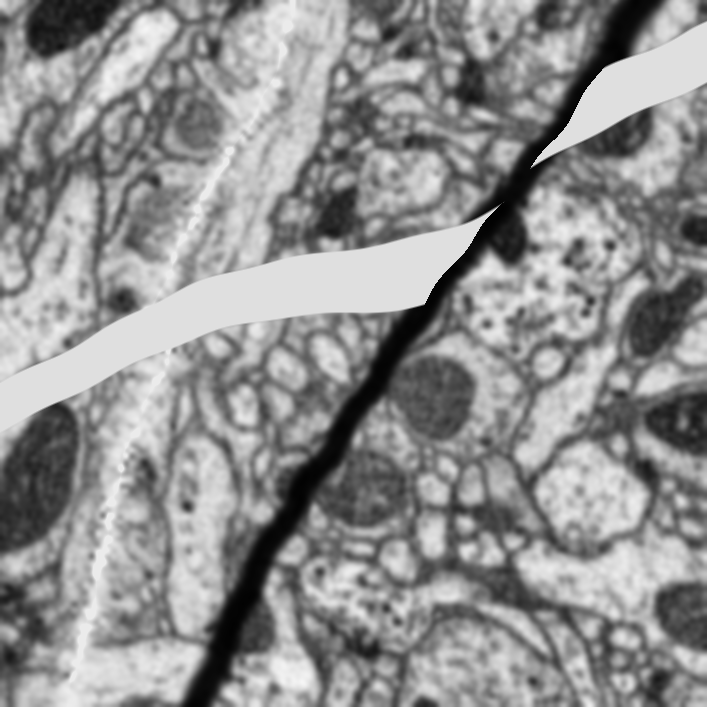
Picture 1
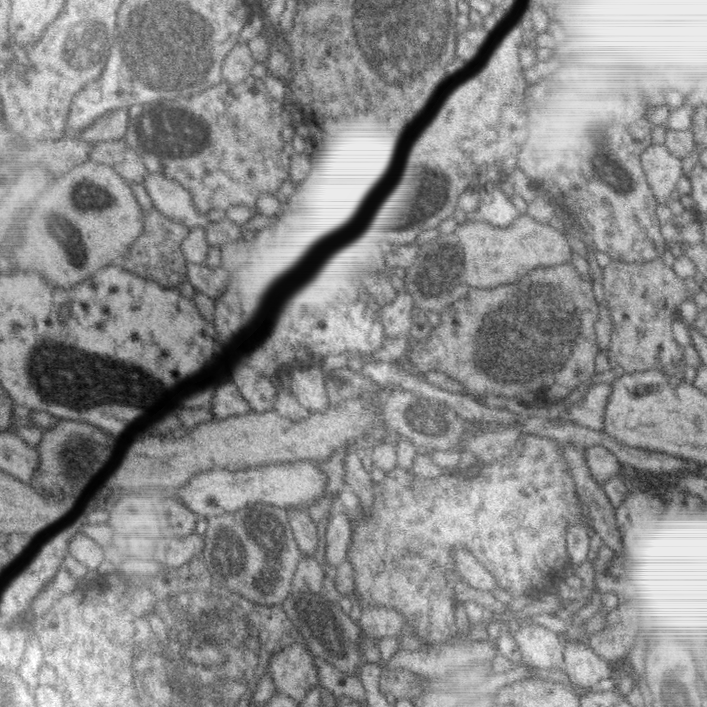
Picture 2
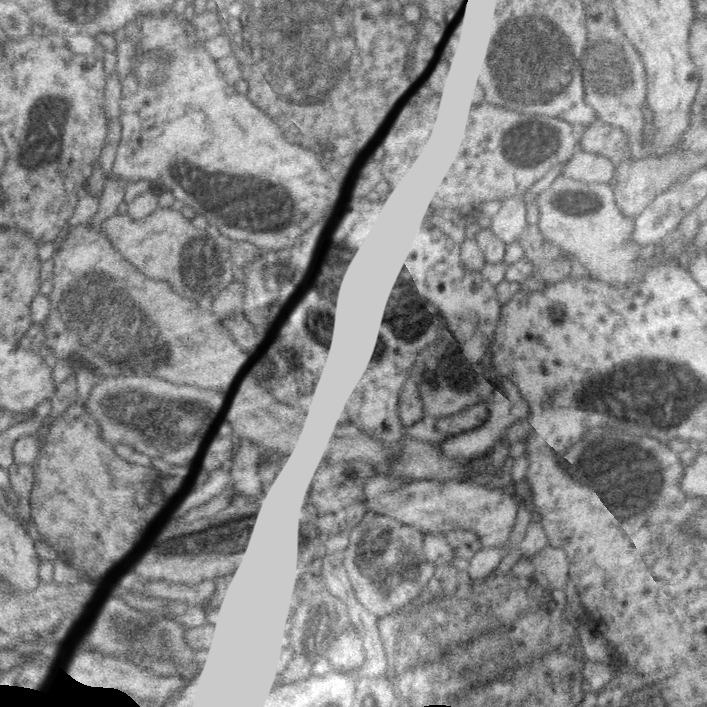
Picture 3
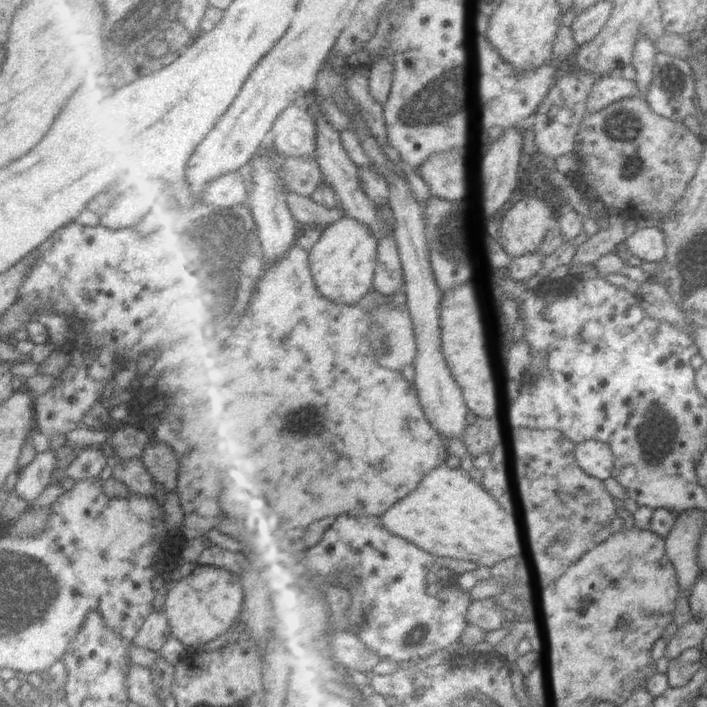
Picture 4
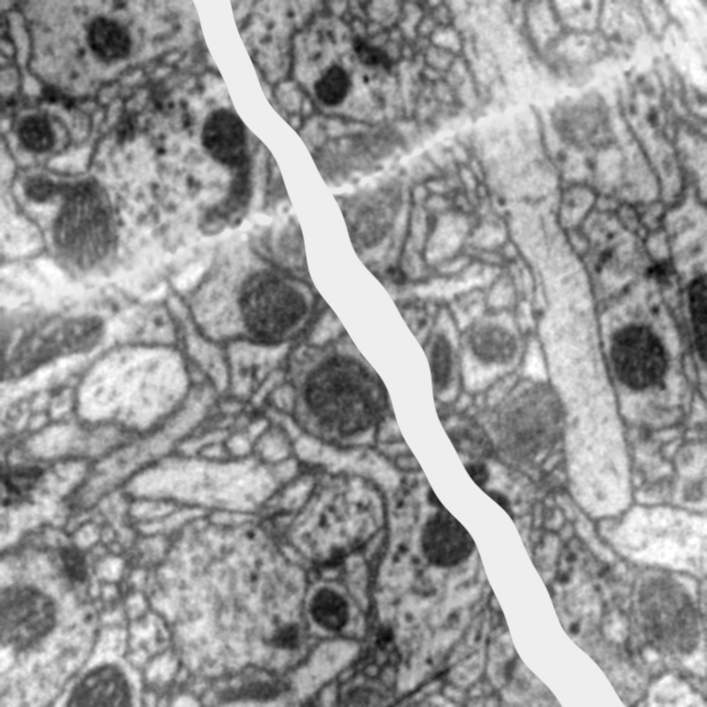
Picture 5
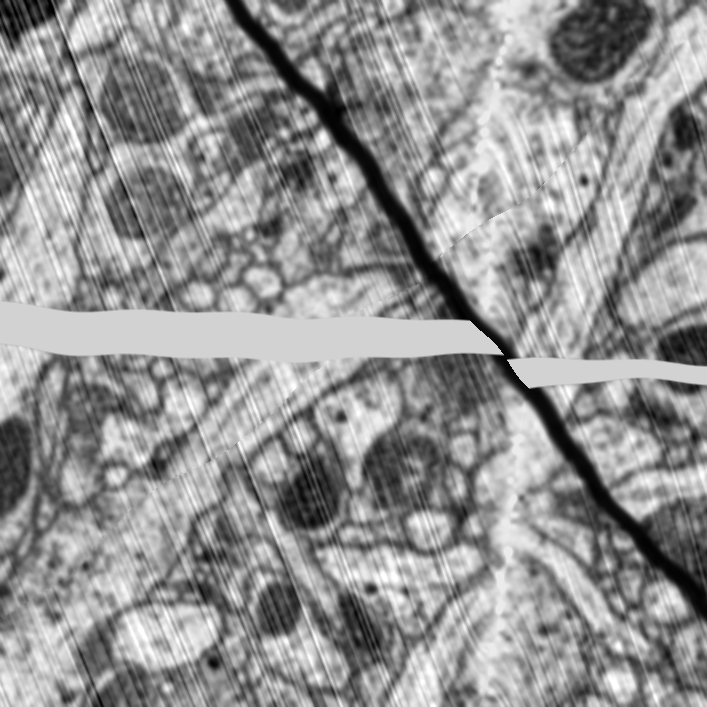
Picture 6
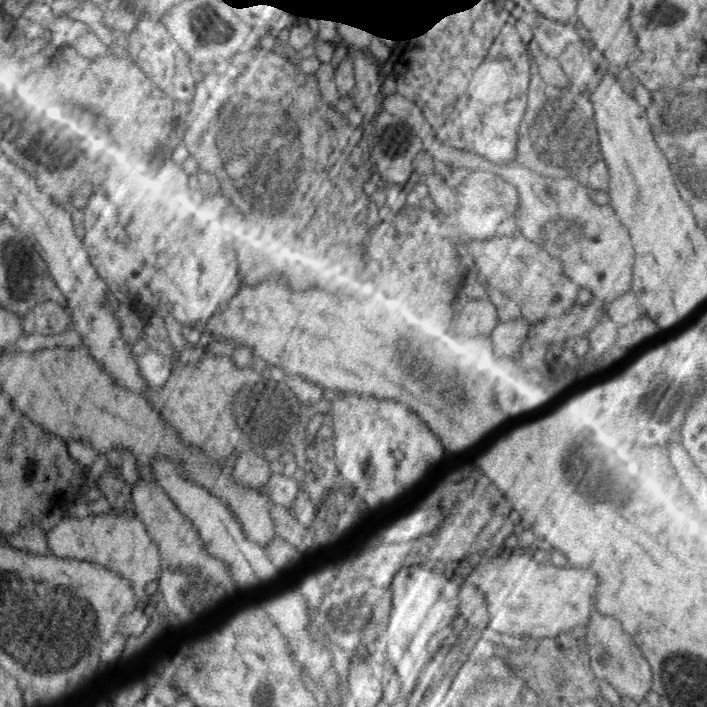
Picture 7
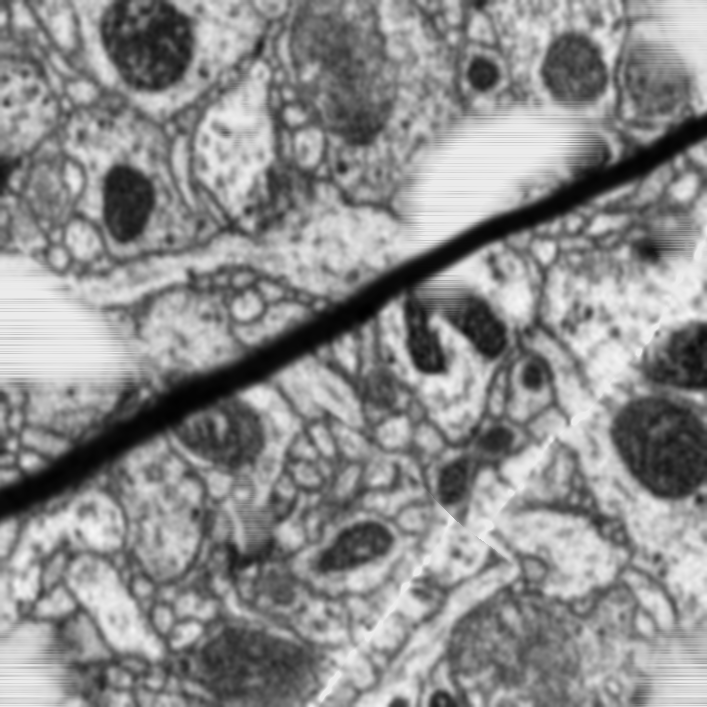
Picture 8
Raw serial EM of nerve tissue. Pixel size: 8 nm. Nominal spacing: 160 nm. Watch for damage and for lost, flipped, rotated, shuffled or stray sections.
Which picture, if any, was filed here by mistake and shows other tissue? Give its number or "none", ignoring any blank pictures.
4

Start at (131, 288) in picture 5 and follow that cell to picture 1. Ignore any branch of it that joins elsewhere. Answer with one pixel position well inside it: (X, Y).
(549, 362)

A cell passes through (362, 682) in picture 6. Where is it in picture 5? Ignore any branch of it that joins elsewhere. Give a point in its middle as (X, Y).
(355, 571)

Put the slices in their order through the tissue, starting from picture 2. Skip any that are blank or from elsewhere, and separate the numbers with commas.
2, 3, 8, 7, 6, 1, 5

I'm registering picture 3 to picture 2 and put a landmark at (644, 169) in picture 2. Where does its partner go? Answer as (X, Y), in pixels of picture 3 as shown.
(4, 153)

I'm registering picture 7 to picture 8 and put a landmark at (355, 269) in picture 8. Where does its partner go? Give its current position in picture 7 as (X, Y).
(256, 322)

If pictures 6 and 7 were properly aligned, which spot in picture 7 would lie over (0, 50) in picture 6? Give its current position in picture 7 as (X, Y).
(687, 74)

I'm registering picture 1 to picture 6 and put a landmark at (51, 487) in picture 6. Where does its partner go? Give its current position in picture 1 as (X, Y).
(93, 490)

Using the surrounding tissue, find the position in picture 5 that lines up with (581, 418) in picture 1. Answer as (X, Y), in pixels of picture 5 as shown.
(122, 338)

